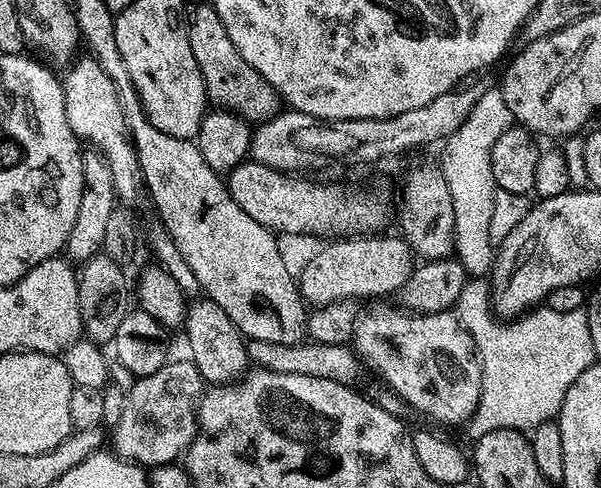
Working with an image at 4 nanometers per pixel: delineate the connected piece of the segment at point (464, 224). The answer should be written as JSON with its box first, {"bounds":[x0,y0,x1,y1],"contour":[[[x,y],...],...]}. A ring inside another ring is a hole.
{"bounds":[438,89,513,278],"contour":[[[485,89],[464,124],[444,141],[438,156],[452,197],[455,253],[467,275],[474,278],[485,277],[493,267],[494,252],[488,234],[497,192],[492,176],[492,147],[513,124],[511,109],[501,89]]]}

